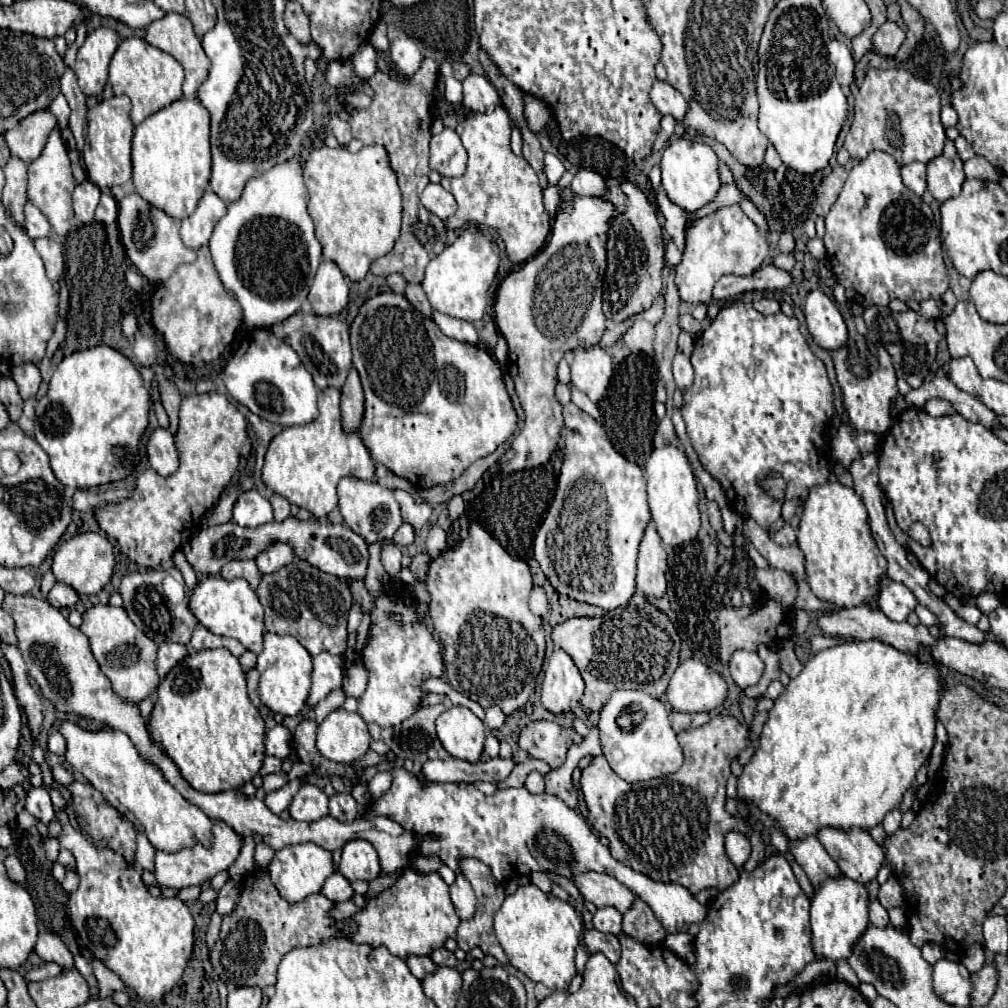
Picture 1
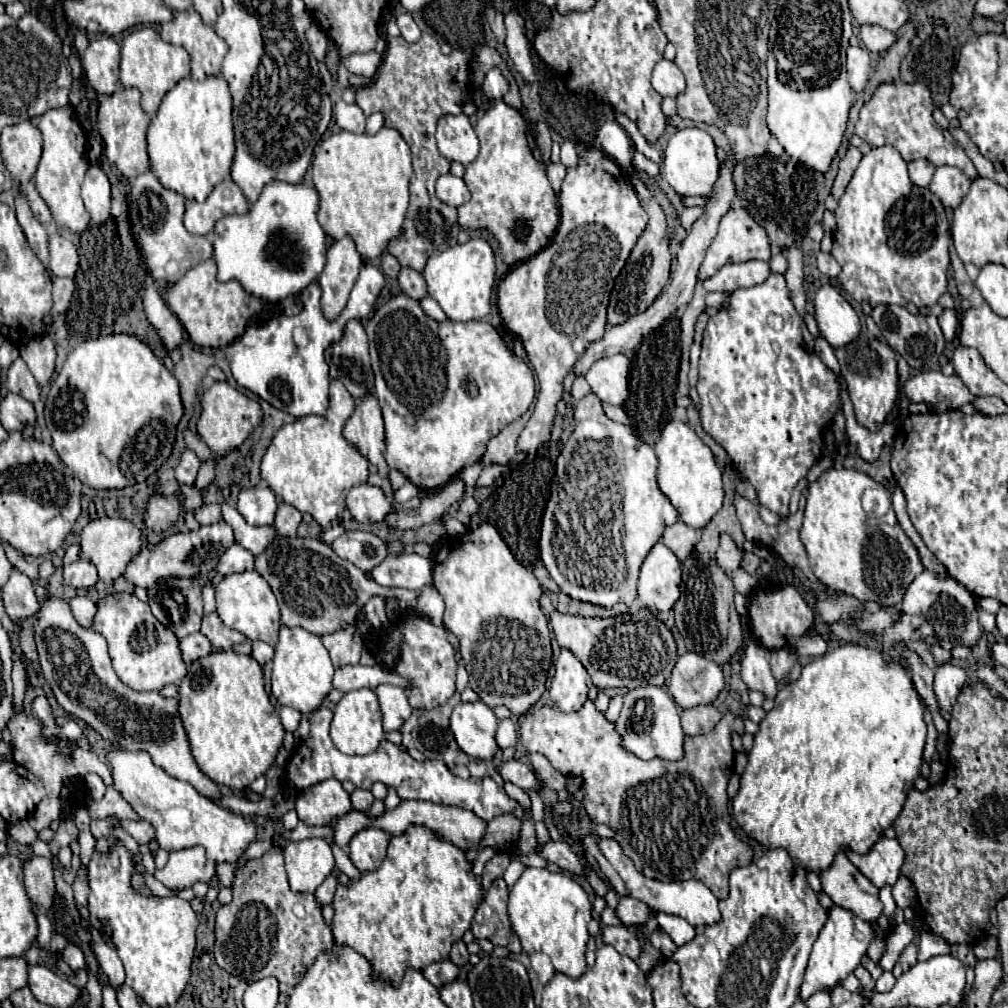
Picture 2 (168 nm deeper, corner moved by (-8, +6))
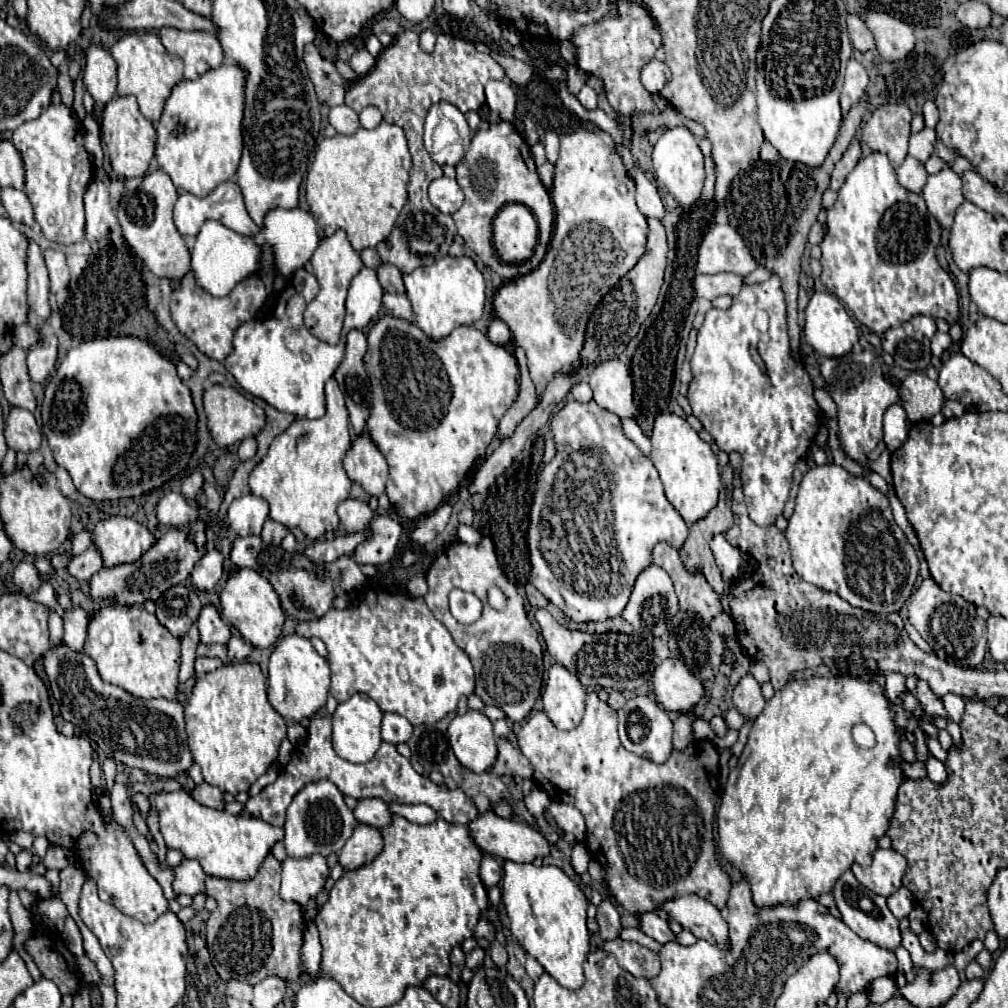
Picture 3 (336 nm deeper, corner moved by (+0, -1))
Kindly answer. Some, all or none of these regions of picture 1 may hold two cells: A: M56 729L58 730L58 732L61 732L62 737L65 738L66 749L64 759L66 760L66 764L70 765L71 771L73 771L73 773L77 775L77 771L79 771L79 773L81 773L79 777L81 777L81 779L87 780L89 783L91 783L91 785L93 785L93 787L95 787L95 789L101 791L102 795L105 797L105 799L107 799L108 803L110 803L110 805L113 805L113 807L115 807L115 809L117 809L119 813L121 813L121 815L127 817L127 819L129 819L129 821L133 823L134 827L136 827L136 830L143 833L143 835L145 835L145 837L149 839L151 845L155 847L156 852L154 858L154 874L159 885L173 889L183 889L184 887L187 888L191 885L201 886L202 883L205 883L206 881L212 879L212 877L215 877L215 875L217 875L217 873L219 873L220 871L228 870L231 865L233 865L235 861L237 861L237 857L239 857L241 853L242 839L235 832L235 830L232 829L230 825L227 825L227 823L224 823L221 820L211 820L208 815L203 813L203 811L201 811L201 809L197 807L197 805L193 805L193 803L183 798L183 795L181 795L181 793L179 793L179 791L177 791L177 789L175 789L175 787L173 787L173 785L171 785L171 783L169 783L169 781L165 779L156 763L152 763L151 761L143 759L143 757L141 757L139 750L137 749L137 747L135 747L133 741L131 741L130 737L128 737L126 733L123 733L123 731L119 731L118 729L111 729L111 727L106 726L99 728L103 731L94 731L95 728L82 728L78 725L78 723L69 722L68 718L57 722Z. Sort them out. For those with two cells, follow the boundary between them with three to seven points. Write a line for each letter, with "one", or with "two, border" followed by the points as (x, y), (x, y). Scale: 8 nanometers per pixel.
A: two, border (212, 820), (208, 845), (197, 841), (173, 852), (156, 850)

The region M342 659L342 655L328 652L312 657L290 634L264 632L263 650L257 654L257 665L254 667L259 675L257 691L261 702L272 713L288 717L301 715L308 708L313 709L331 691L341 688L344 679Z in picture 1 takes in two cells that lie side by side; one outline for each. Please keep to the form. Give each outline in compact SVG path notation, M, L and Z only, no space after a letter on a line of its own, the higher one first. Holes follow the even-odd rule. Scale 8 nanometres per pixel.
M264 632L263 650L257 654L254 669L259 675L258 695L272 713L293 717L307 709L306 699L311 690L312 655L290 634Z
M328 652L312 657L311 690L306 699L307 709L313 709L331 691L341 688L344 679L342 659L342 655L331 655Z

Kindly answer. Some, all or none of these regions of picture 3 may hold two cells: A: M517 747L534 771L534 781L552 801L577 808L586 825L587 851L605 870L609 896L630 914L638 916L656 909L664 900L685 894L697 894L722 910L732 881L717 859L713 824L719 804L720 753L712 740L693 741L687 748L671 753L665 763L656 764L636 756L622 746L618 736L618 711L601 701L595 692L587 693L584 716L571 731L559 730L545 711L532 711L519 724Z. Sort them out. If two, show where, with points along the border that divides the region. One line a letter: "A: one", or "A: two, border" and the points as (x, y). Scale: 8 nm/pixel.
A: one

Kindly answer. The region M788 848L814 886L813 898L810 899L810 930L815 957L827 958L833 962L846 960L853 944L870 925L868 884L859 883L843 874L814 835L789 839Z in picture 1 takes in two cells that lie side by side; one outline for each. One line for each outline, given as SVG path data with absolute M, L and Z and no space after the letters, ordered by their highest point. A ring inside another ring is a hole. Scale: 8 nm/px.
M807 835L802 839L789 839L788 848L789 853L803 868L814 888L818 888L823 880L841 874L835 860L827 854L814 835Z
M843 872L823 880L818 888L814 888L810 899L810 930L815 957L833 962L846 960L853 944L870 925L869 909L868 884L854 881Z

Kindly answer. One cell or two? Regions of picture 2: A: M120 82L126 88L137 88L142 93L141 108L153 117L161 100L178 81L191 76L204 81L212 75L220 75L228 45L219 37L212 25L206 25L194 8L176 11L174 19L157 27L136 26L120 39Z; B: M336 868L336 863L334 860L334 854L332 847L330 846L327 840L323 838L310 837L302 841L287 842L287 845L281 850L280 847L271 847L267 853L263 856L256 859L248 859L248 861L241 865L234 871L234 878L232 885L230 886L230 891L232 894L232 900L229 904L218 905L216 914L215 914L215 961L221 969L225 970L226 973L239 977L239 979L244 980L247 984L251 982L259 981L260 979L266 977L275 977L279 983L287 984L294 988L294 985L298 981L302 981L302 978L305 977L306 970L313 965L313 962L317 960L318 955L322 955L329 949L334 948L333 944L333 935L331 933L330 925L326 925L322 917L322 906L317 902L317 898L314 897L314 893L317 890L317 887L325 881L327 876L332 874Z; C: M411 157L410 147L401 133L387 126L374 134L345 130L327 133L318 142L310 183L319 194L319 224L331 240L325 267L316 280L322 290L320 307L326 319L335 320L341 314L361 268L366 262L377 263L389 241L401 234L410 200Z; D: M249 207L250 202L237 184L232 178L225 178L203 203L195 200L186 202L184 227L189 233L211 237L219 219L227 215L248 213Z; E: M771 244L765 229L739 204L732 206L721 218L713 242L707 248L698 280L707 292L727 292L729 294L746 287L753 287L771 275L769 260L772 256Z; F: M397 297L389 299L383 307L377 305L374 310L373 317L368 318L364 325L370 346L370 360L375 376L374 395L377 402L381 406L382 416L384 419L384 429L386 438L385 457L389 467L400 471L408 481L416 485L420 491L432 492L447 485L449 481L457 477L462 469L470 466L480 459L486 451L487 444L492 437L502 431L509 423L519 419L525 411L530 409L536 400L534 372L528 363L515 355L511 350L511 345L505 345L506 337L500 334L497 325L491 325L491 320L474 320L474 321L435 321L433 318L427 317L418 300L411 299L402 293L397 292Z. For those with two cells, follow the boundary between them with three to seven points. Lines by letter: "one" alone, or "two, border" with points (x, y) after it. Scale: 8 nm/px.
A: two, border (158, 28), (159, 35), (166, 42), (180, 46), (189, 55), (190, 75)
B: two, border (282, 850), (288, 885), (294, 891), (305, 891), (313, 894)
C: two, border (331, 241), (340, 238), (346, 233), (354, 241), (356, 250), (365, 262)
D: one
E: two, border (768, 262), (752, 259), (728, 263), (715, 274), (701, 281)
F: one

